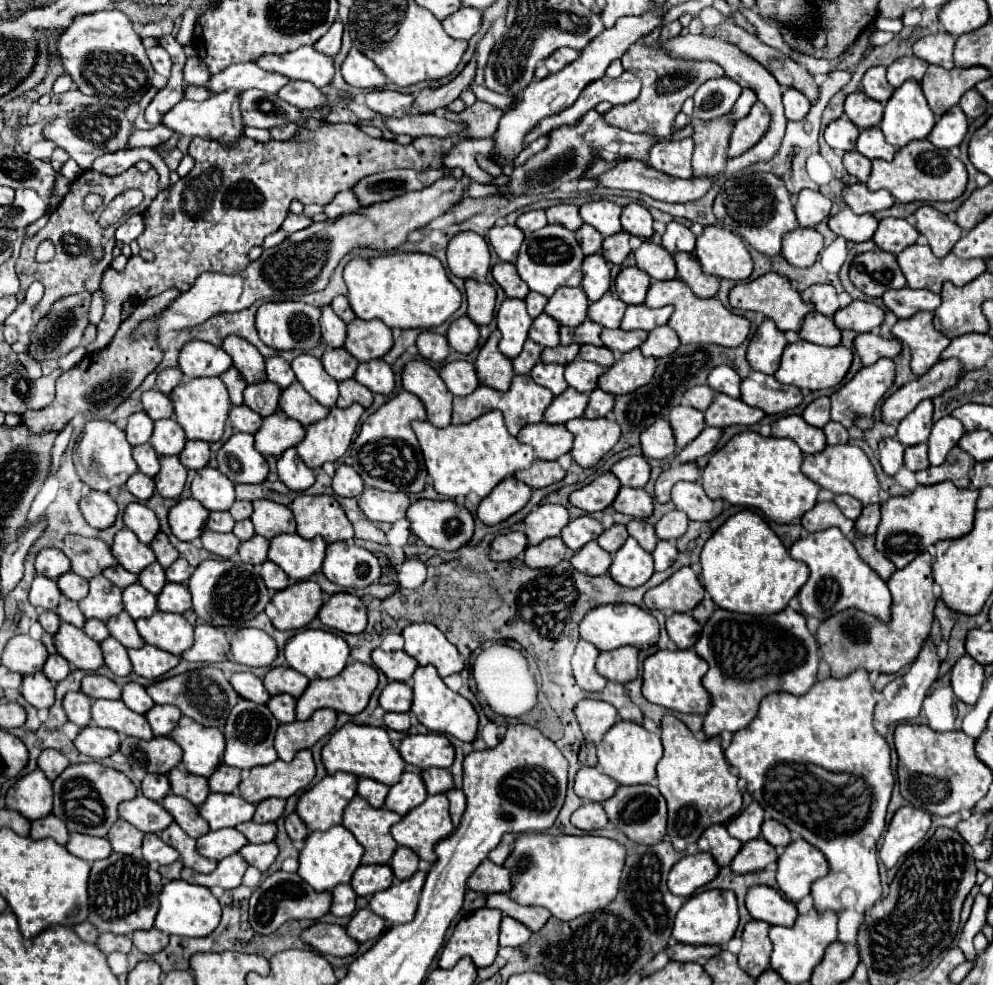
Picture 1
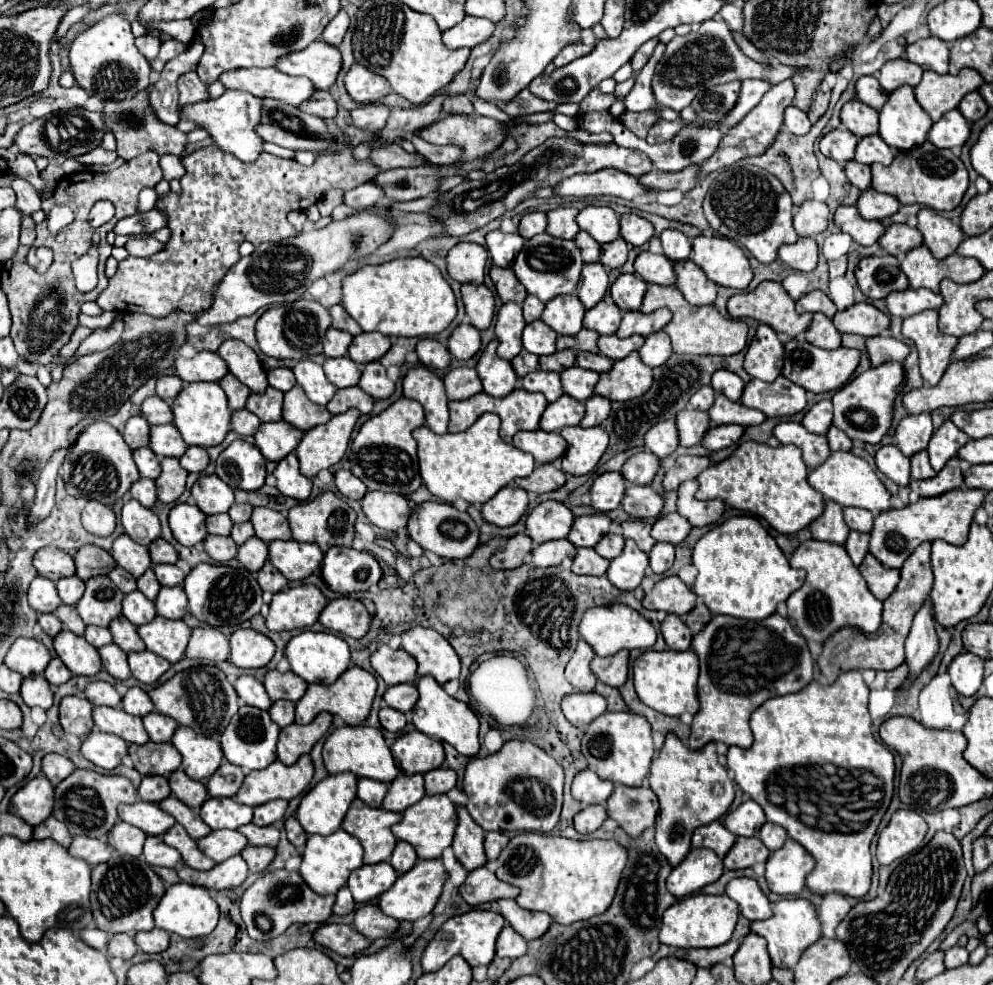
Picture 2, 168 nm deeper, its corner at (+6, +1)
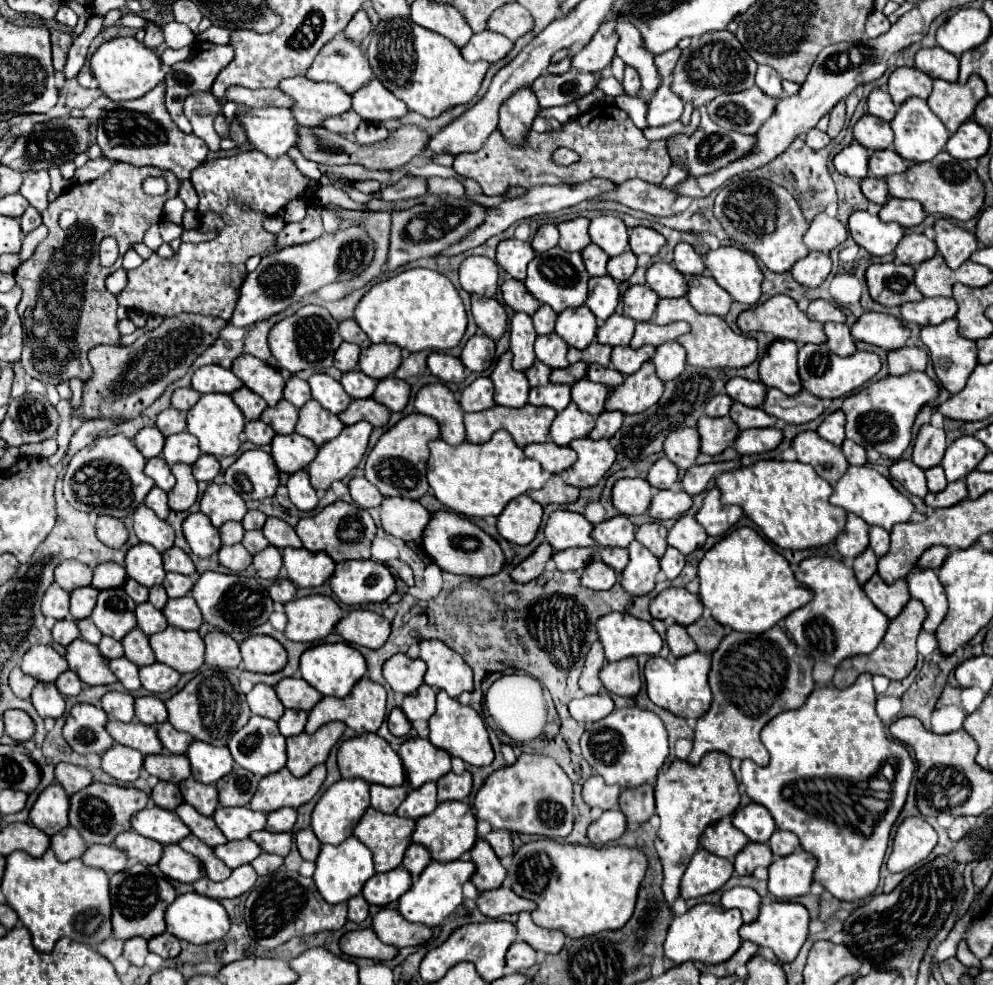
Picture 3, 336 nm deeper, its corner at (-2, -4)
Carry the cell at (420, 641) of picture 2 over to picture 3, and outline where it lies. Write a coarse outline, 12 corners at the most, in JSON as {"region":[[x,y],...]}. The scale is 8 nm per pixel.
{"region":[[421,640],[425,682],[451,698],[473,690],[467,662],[441,640]]}

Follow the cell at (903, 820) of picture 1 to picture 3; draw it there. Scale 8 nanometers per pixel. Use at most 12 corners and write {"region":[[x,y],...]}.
{"region":[[905,818],[893,838],[889,872],[929,856],[937,832],[925,818]]}

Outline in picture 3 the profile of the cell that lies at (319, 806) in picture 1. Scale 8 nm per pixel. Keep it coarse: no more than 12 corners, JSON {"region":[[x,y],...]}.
{"region":[[339,780],[315,804],[319,842],[339,844],[369,808],[369,784]]}

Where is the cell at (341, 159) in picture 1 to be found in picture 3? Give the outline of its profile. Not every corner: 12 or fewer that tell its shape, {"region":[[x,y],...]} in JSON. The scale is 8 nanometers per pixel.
{"region":[[237,152],[191,172],[199,232],[151,254],[127,310],[229,320],[263,220],[321,184],[287,154]]}

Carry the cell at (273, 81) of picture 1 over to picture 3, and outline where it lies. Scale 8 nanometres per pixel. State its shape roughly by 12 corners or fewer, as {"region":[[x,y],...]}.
{"region":[[305,76],[281,80],[295,120],[319,126],[351,108],[351,94]]}

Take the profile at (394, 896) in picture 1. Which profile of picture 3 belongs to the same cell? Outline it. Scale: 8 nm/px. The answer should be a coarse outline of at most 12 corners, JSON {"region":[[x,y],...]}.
{"region":[[469,860],[431,862],[399,898],[399,914],[429,928],[463,902]]}

